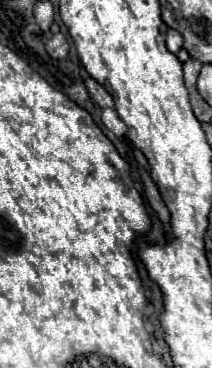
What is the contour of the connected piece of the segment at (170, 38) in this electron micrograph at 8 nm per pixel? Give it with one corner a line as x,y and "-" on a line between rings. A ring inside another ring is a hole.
169,28
169,30
167,30
167,48
169,48
171,52
179,52
181,46
183,46
183,36
181,36
177,30

